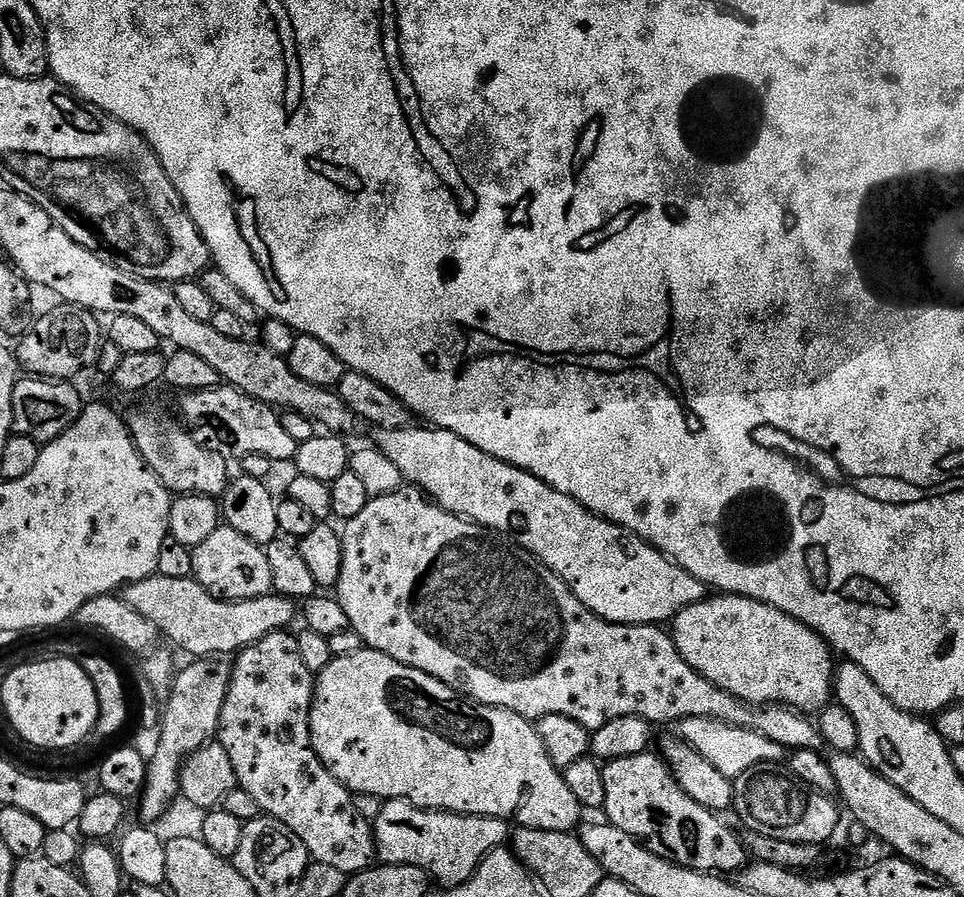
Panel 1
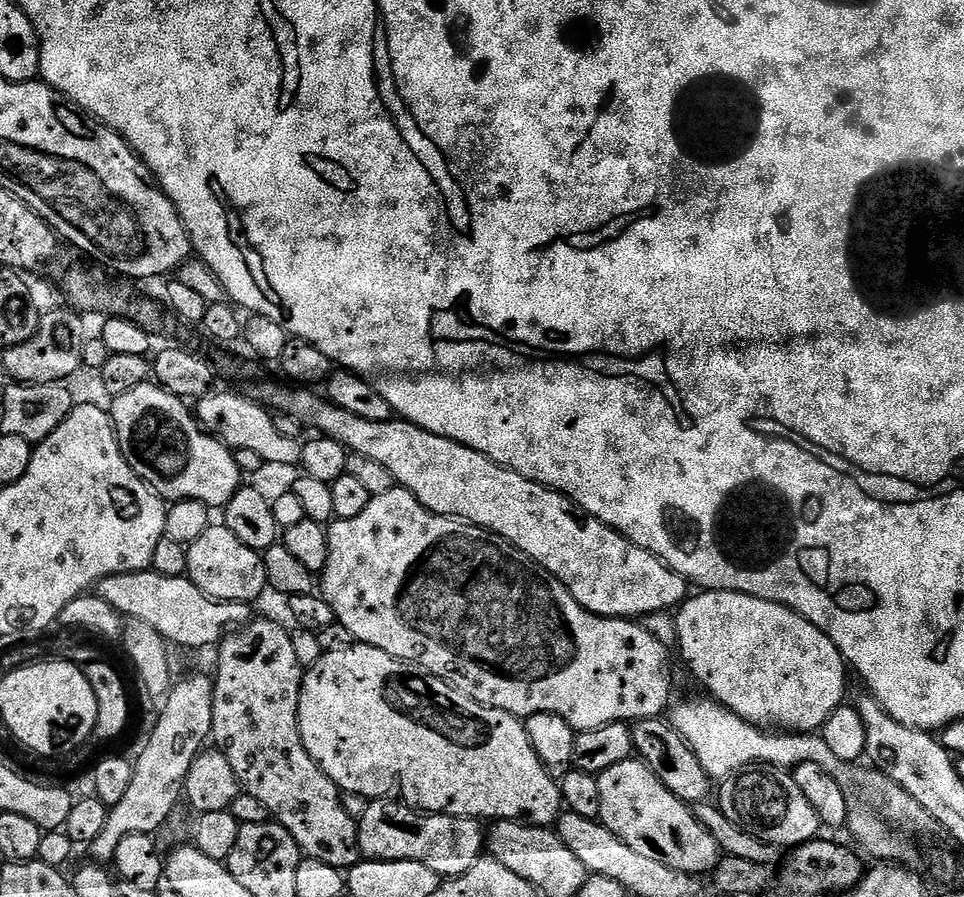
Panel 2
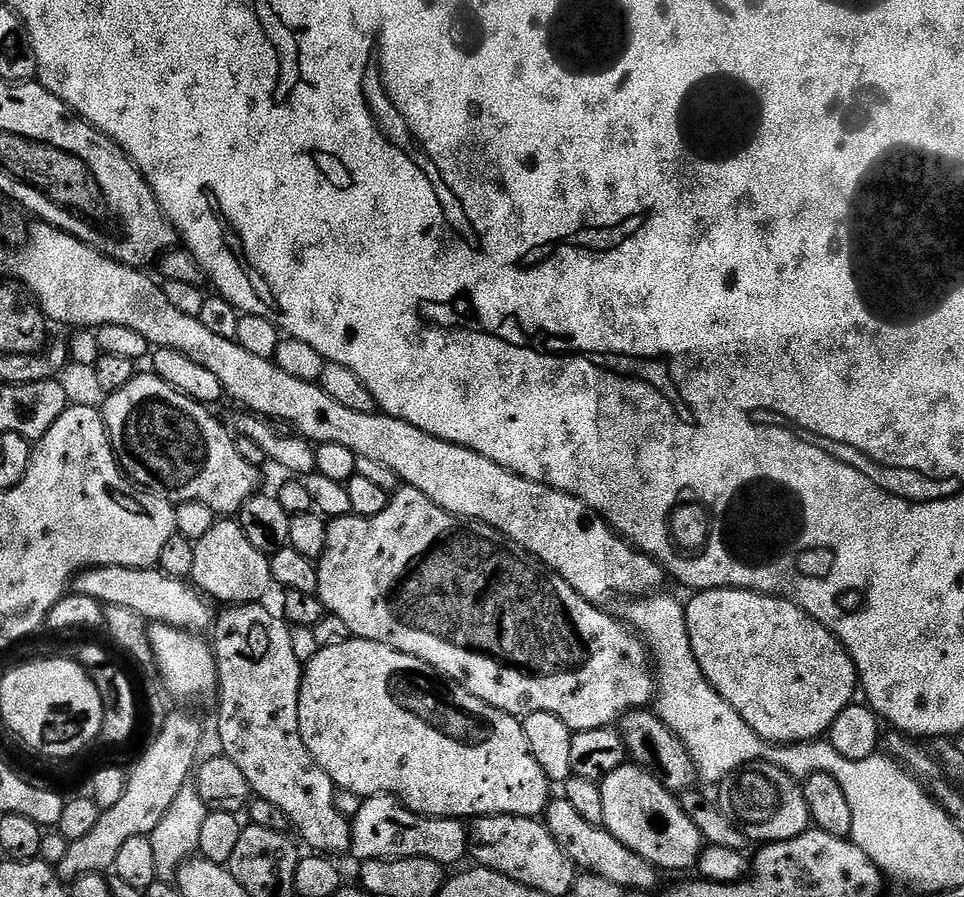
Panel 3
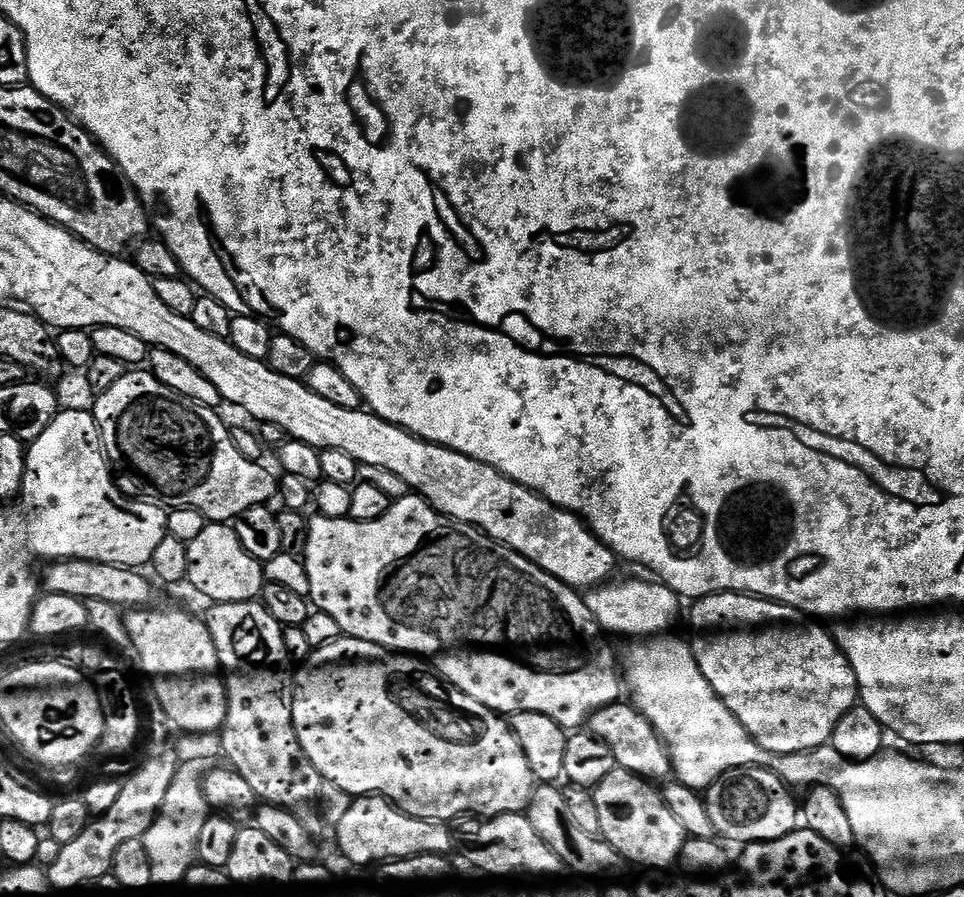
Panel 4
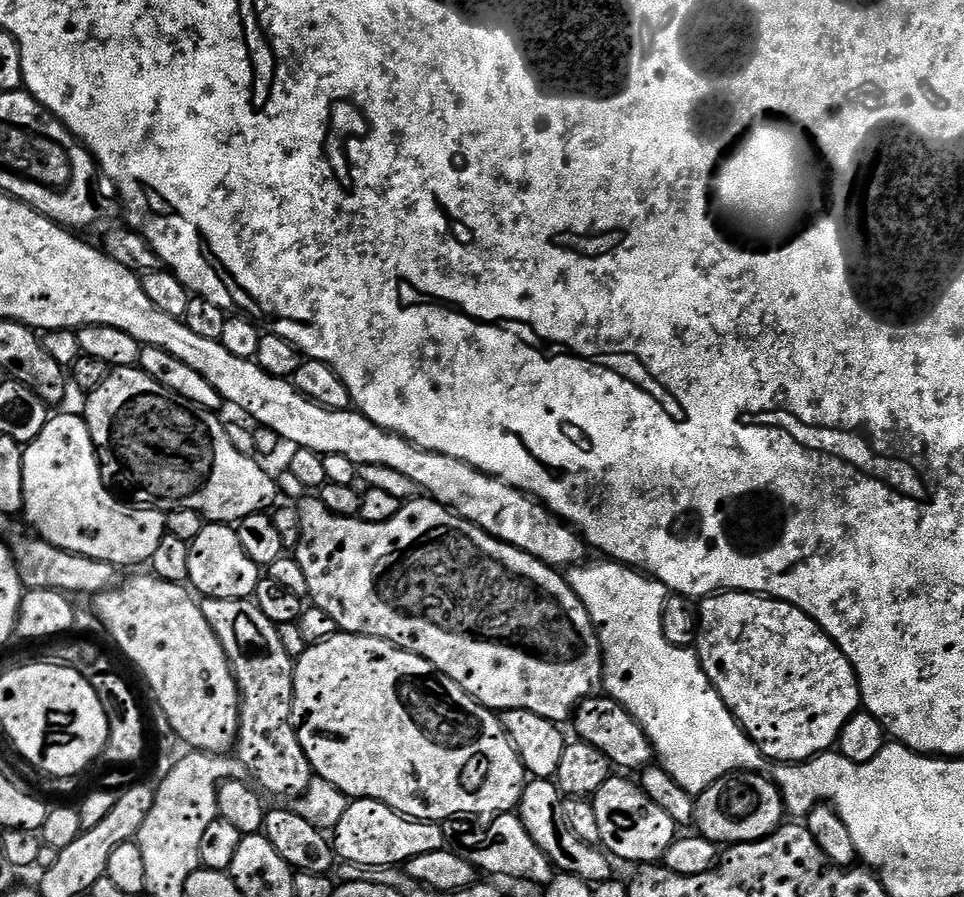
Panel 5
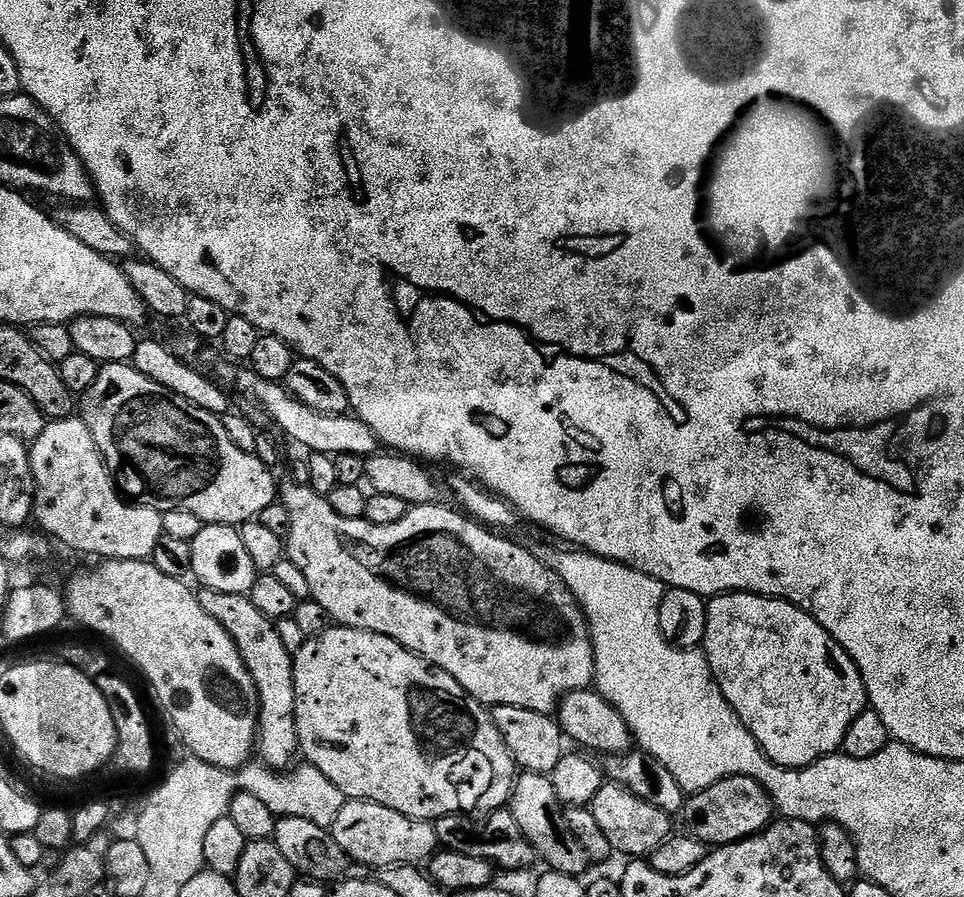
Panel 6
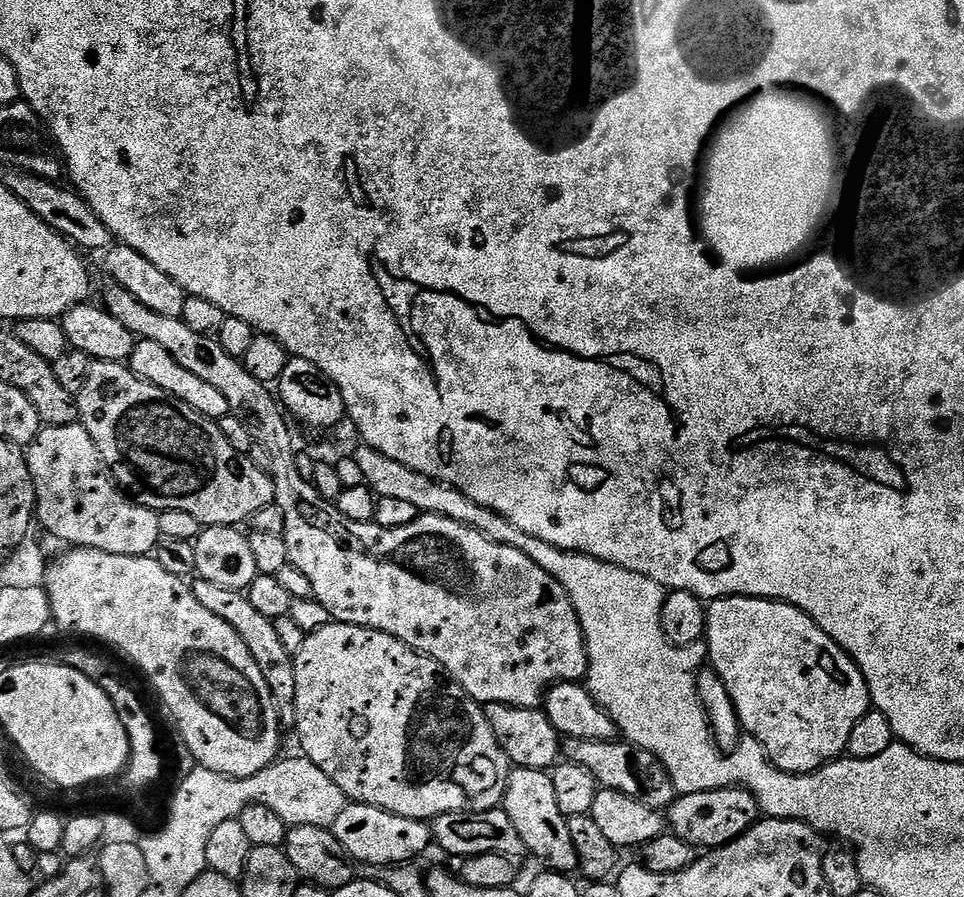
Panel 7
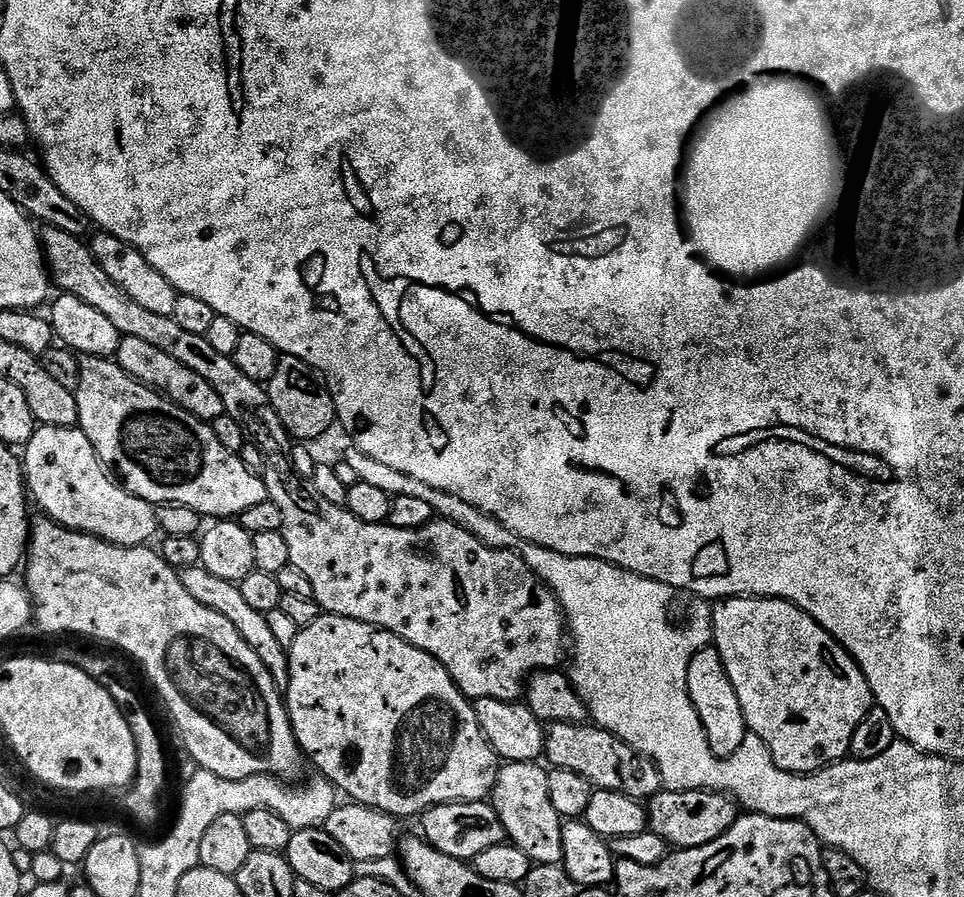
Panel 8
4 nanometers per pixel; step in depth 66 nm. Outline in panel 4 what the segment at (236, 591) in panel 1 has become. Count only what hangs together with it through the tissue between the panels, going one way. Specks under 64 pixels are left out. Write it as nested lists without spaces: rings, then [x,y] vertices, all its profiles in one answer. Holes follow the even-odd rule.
[[[224,522],[205,523],[202,534],[198,538],[187,541],[188,546],[188,578],[187,583],[193,584],[202,595],[208,599],[208,602],[225,604],[226,602],[246,602],[247,600],[256,600],[264,591],[265,578],[264,566],[259,560],[255,560],[242,546],[238,538],[235,527],[229,526]]]

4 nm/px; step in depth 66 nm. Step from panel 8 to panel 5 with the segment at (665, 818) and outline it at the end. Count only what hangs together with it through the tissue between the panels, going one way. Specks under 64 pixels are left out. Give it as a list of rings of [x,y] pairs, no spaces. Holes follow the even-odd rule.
[[[732,772],[714,782],[705,792],[695,797],[696,809],[692,815],[694,828],[699,835],[718,846],[731,846],[734,844],[749,844],[755,840],[766,838],[775,832],[786,820],[786,809],[780,788],[767,776],[759,772]]]

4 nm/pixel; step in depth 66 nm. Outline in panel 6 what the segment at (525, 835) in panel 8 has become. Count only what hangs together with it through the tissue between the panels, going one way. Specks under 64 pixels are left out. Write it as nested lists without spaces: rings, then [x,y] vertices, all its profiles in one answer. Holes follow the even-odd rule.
[[[524,772],[517,779],[516,787],[512,790],[510,810],[522,826],[522,834],[532,843],[532,848],[541,861],[548,863],[549,869],[583,877],[584,871],[590,867],[586,850],[582,850],[582,842],[574,838],[574,830],[566,822],[566,808],[561,804],[558,794],[554,794],[551,779],[543,772]]]

